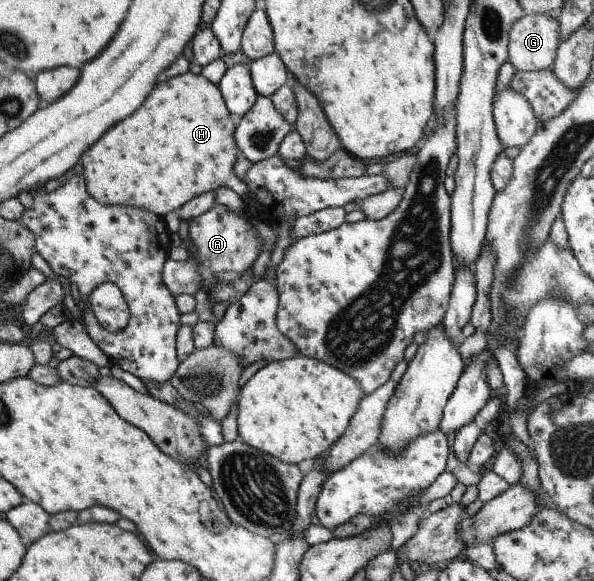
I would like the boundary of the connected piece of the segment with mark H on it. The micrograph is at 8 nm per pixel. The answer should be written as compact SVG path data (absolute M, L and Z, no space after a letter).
M187 72L160 81L156 91L148 95L148 101L144 101L136 113L108 129L108 133L81 153L79 158L86 191L97 204L140 208L162 217L201 193L226 186L243 200L249 199L247 208L250 213L262 211L262 205L251 197L247 185L233 174L233 163L238 155L233 140L235 123L217 85L208 82L201 74Z

